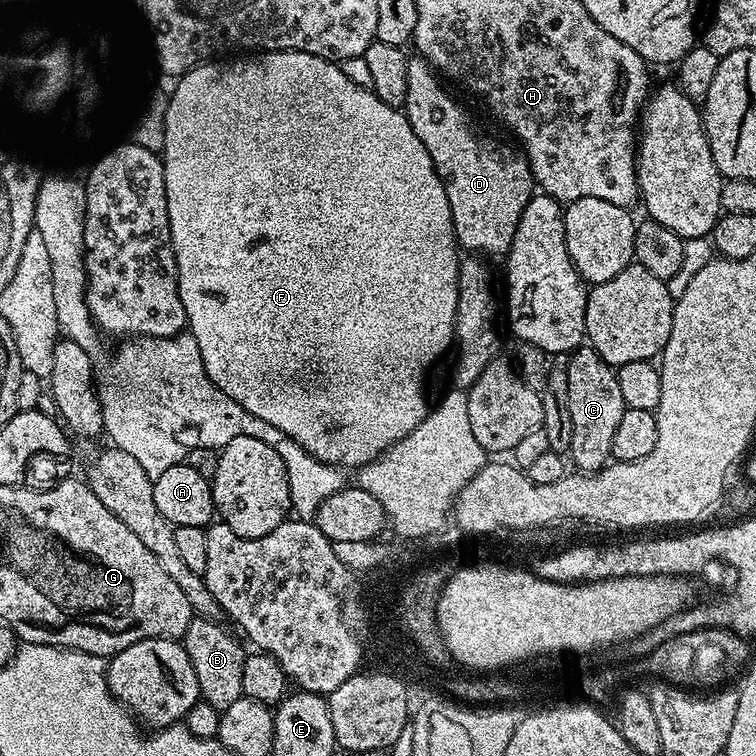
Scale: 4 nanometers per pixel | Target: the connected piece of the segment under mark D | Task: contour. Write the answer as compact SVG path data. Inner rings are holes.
M409 59L408 89L402 111L408 117L414 134L418 134L422 146L426 146L426 154L430 154L430 162L434 162L434 170L446 190L446 198L450 198L450 214L454 222L457 245L468 254L479 254L484 258L503 257L514 242L518 218L522 218L526 202L530 202L530 198L534 195L534 181L528 159L524 157L523 151L511 152L506 145L479 136L472 129L467 114L456 105L455 98L443 86L445 87L441 77L427 60Z

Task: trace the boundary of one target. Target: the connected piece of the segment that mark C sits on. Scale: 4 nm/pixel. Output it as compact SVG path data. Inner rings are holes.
M581 346L567 357L568 389L570 390L570 460L577 464L581 473L599 472L612 460L612 443L618 422L622 422L625 406L622 402L622 390L618 387L616 368L605 362L590 346Z

